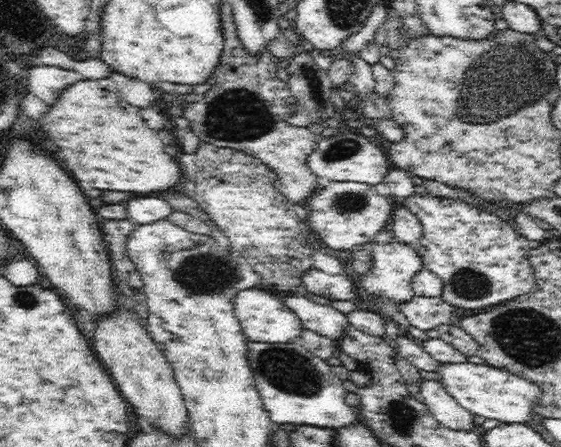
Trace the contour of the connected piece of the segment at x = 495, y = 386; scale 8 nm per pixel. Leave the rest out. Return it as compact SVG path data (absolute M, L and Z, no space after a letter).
M457 362L457 364L441 363L437 373L441 376L441 383L445 390L455 400L474 415L493 418L502 423L525 423L533 420L535 409L533 406L541 400L541 387L535 383L517 376L507 369L496 366L474 364L471 362Z

